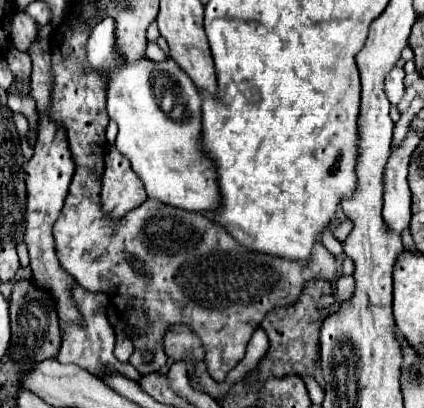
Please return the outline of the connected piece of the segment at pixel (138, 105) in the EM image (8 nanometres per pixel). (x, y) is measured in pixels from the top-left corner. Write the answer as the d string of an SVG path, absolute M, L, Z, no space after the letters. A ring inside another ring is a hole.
M104 17L92 29L86 43L86 57L90 67L106 79L106 111L118 123L114 145L130 161L146 195L186 211L214 211L218 205L218 183L214 179L214 165L200 151L202 99L192 79L174 59L164 59L162 63L148 57L138 61L124 59L116 47L116 21L112 17ZM154 71L166 75L166 109L154 97Z

